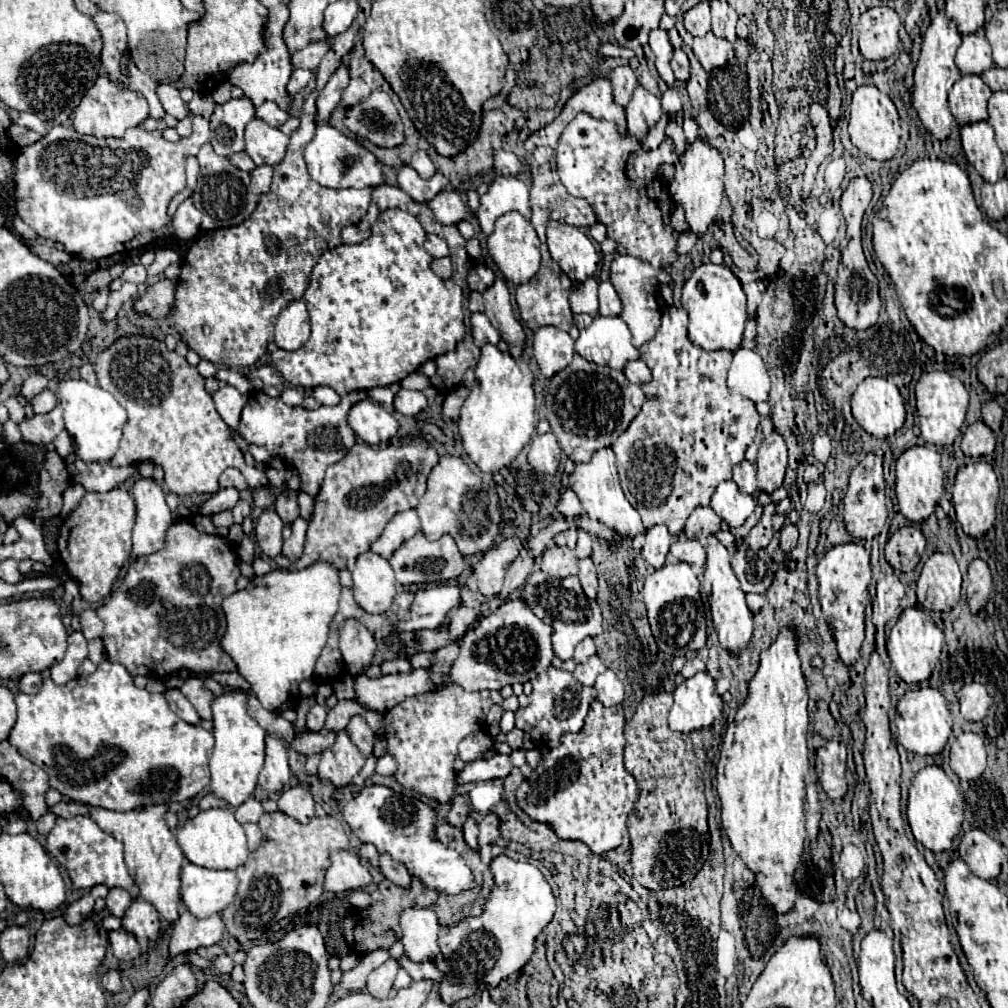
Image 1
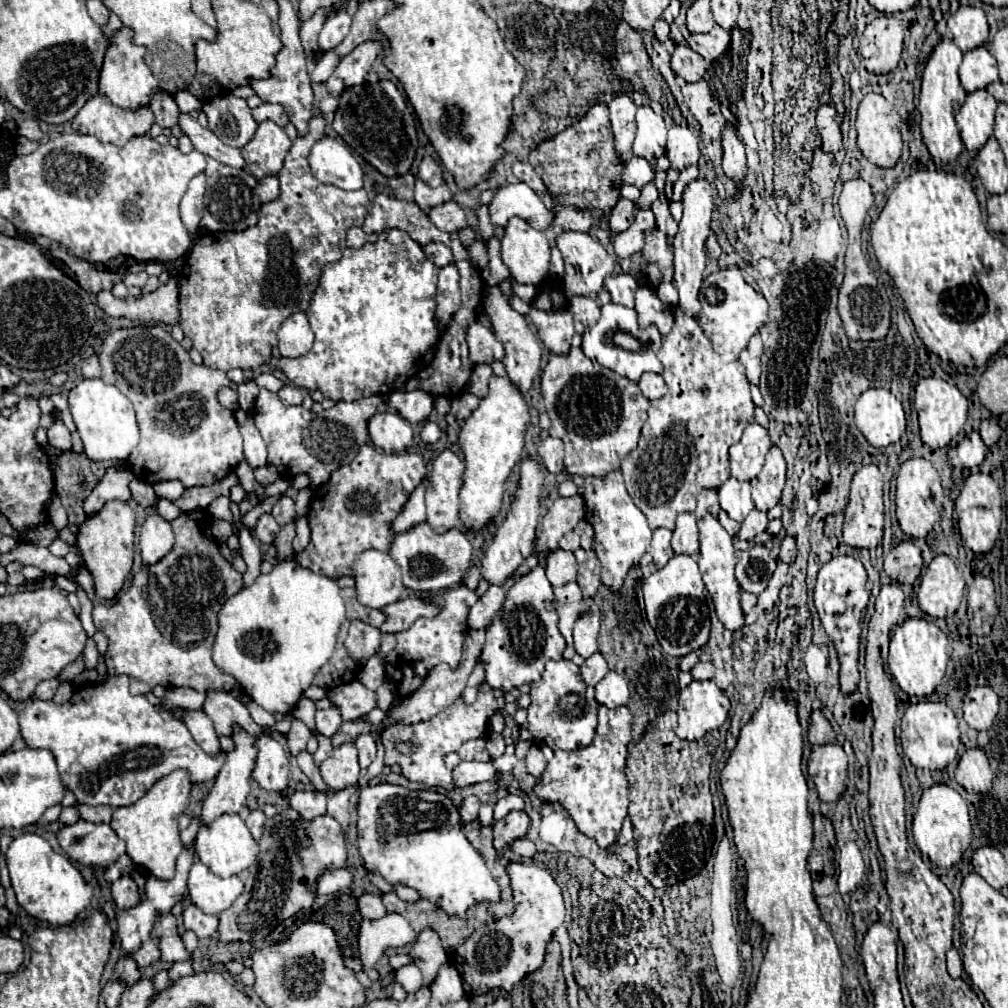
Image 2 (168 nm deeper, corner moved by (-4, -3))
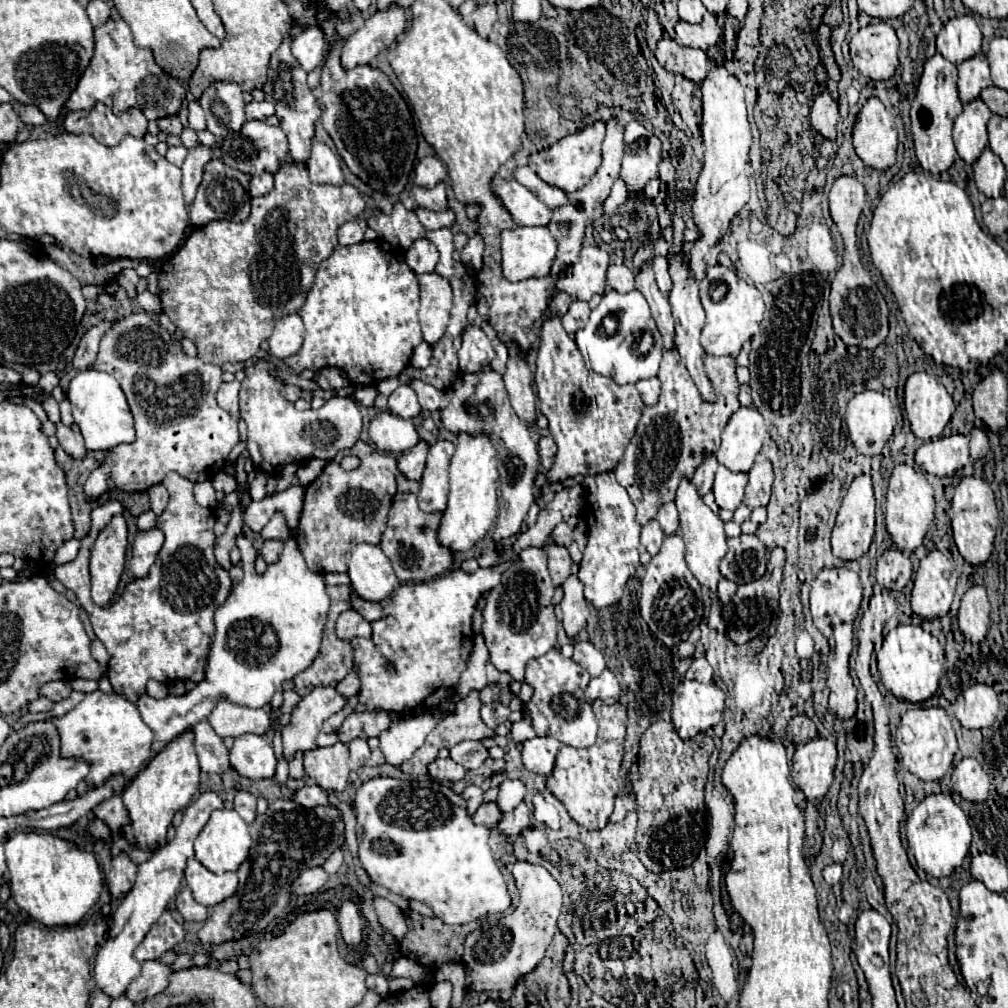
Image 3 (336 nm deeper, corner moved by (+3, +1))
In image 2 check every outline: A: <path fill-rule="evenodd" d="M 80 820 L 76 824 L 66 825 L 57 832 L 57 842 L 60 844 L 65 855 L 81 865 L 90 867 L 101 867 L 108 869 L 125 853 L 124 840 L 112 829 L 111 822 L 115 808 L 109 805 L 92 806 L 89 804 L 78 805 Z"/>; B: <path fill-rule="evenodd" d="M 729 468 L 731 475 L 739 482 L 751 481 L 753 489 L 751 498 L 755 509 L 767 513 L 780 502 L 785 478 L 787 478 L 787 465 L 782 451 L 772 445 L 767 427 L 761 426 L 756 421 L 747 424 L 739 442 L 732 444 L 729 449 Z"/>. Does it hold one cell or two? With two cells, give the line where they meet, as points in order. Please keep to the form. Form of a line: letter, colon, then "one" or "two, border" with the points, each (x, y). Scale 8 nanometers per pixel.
A: two, border (80, 819), (94, 822), (108, 824)
B: two, border (772, 445), (765, 453), (763, 465), (750, 480)

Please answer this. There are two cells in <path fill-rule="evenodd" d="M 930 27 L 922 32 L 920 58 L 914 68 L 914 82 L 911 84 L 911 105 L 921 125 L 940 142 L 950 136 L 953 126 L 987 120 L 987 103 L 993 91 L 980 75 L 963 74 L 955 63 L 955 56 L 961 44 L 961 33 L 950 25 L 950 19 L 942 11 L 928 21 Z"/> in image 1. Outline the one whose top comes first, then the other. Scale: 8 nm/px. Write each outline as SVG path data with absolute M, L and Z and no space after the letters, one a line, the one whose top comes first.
M942 11L936 13L936 17L928 21L930 27L926 33L922 32L920 58L914 68L914 82L911 84L911 105L915 117L921 125L940 142L950 136L950 131L957 123L948 104L948 93L952 85L959 81L963 75L955 63L955 56L961 44L961 33L955 26L950 25L950 19Z
M963 74L948 93L948 104L956 122L962 126L987 120L987 103L992 93L980 75Z

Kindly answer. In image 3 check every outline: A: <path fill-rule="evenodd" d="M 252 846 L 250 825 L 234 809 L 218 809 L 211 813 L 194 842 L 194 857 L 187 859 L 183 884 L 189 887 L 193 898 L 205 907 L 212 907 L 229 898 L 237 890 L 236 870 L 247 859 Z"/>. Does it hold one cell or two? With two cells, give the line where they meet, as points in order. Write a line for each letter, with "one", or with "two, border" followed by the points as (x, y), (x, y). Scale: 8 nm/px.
A: two, border (193, 857), (213, 872), (221, 873), (229, 870), (235, 872)

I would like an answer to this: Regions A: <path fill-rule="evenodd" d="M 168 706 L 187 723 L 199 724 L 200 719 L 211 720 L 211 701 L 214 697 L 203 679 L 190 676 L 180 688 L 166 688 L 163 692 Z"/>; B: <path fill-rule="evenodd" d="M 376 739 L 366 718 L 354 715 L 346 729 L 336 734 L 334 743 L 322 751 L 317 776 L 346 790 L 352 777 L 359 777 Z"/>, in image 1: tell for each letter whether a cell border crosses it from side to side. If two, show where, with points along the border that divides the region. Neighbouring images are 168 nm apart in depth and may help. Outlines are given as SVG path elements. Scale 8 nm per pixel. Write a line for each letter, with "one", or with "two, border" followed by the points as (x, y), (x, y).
A: two, border (180, 688), (179, 691), (201, 717)
B: two, border (345, 729), (351, 742), (365, 758)

